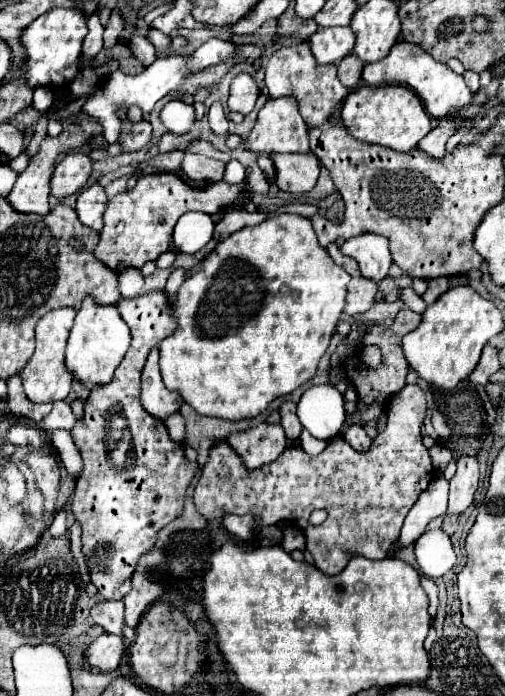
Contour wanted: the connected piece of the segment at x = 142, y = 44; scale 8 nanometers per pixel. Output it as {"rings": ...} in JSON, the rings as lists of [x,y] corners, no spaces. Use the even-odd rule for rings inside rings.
{"rings":[[[132,36],[130,40],[130,48],[132,48],[132,54],[144,64],[144,66],[150,66],[154,60],[156,60],[156,50],[154,46],[144,38],[144,36]]]}

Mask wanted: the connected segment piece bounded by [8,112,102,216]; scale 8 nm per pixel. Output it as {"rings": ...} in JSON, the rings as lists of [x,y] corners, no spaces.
{"rings":[[[78,112],[74,120],[66,118],[66,120],[60,120],[62,122],[62,132],[58,136],[46,136],[42,142],[40,142],[40,150],[36,156],[30,158],[30,164],[28,168],[18,176],[12,192],[8,194],[10,198],[10,204],[14,210],[20,210],[20,212],[34,212],[34,214],[46,214],[50,210],[50,204],[48,204],[48,198],[50,198],[50,174],[54,172],[54,166],[56,162],[72,152],[72,150],[78,150],[82,146],[86,146],[90,140],[102,136],[102,126],[98,126],[98,122],[94,122],[94,118]]]}

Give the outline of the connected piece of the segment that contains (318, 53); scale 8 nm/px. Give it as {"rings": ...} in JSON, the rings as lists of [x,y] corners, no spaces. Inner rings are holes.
{"rings":[[[334,26],[334,28],[318,28],[310,36],[310,46],[316,62],[320,64],[338,64],[344,56],[352,52],[354,32],[350,26]]]}

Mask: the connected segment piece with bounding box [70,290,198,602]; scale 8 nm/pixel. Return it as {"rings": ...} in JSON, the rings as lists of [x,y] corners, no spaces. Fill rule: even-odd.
{"rings":[[[150,290],[132,300],[118,300],[116,308],[132,330],[132,346],[114,372],[112,382],[108,382],[106,386],[94,386],[94,390],[90,390],[84,406],[84,416],[76,420],[70,432],[84,462],[82,474],[78,476],[76,490],[72,494],[72,514],[82,526],[82,552],[90,570],[90,580],[106,602],[122,600],[130,592],[130,578],[136,568],[138,556],[154,546],[156,534],[162,526],[182,514],[186,488],[198,468],[196,462],[188,462],[184,458],[184,444],[170,438],[166,424],[148,414],[140,404],[140,374],[146,356],[154,346],[162,342],[162,338],[172,334],[176,326],[172,300],[164,290]]]}

